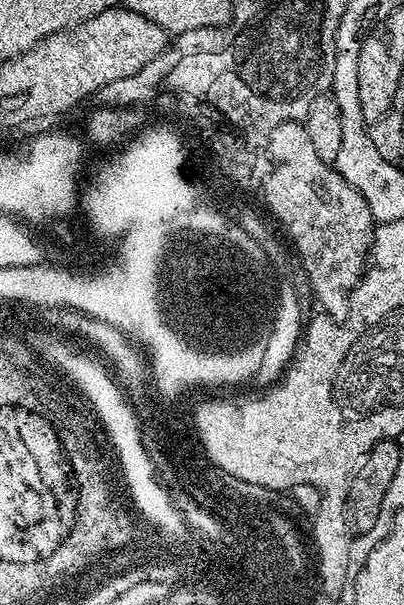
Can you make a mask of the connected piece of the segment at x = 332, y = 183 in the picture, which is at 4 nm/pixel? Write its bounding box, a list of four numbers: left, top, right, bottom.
[263,122,375,319]

